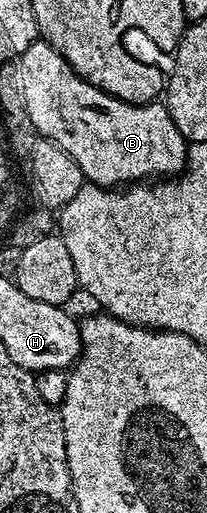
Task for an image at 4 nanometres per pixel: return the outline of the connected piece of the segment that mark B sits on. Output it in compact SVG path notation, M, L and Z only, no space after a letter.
M43 41L19 52L18 59L30 121L43 138L72 155L89 184L120 189L153 177L175 177L183 171L188 143L163 102L127 103L108 95L87 83Z

